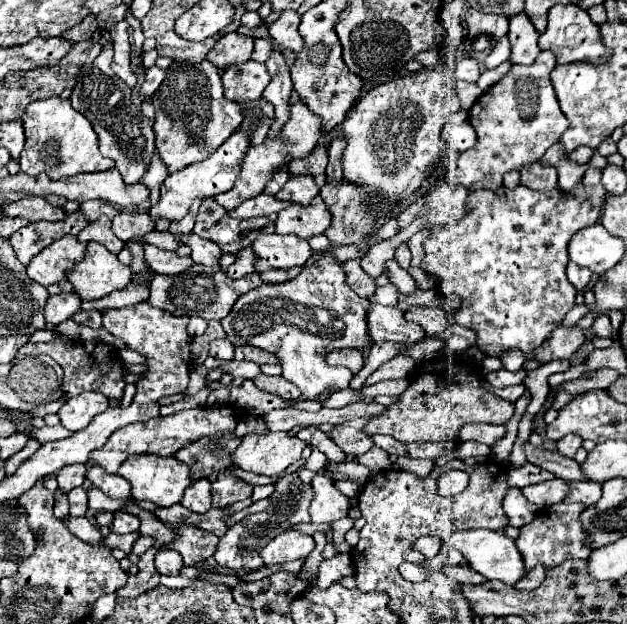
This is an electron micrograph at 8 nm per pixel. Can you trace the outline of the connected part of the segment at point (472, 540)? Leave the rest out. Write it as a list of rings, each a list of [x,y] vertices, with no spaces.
[[[470,529],[470,531],[456,531],[448,539],[452,547],[456,547],[464,559],[470,563],[470,567],[478,573],[482,573],[486,579],[498,579],[504,583],[516,583],[526,575],[524,559],[520,551],[516,549],[514,541],[506,537],[502,531],[490,531],[490,529]]]

